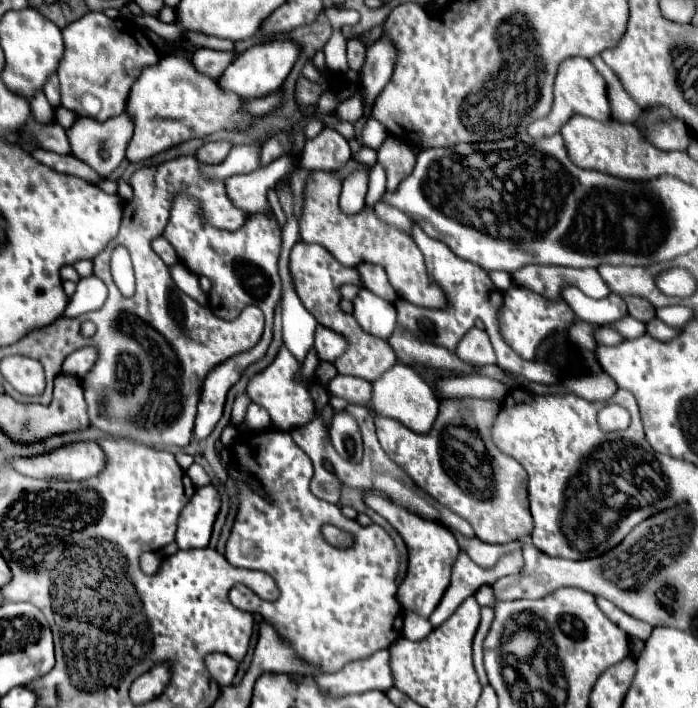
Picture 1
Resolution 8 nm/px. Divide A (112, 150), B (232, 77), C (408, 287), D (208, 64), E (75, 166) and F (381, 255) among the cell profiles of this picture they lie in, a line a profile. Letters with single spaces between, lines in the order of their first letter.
A
B
C F
D
E

